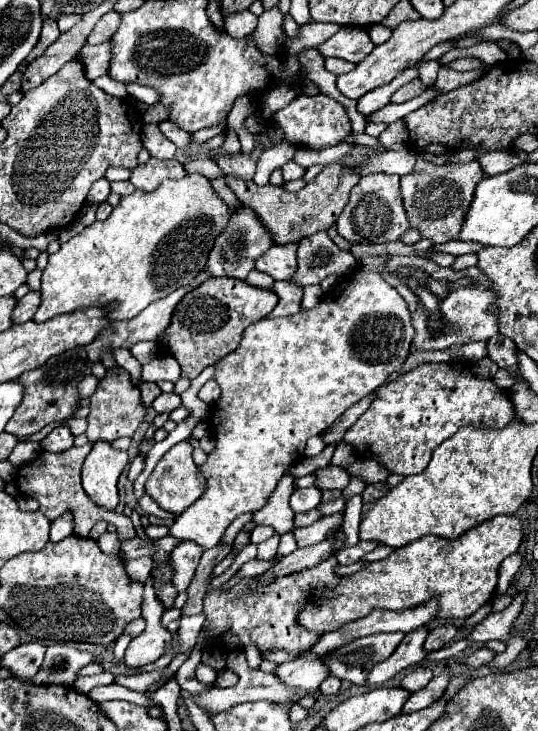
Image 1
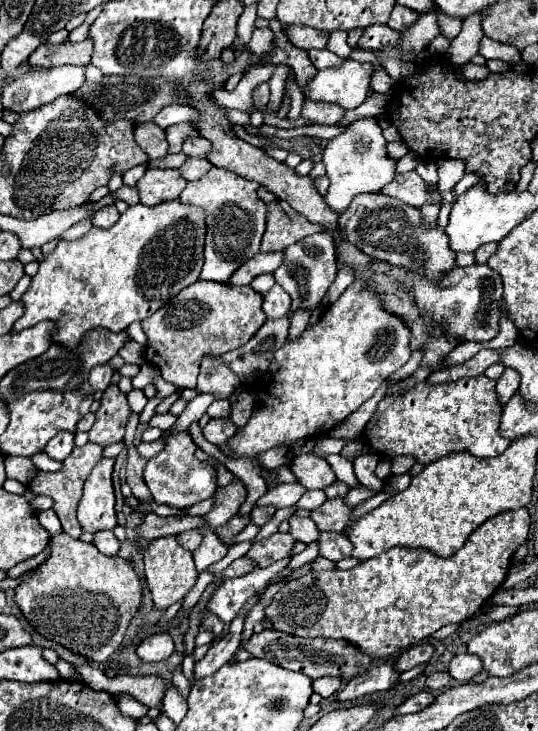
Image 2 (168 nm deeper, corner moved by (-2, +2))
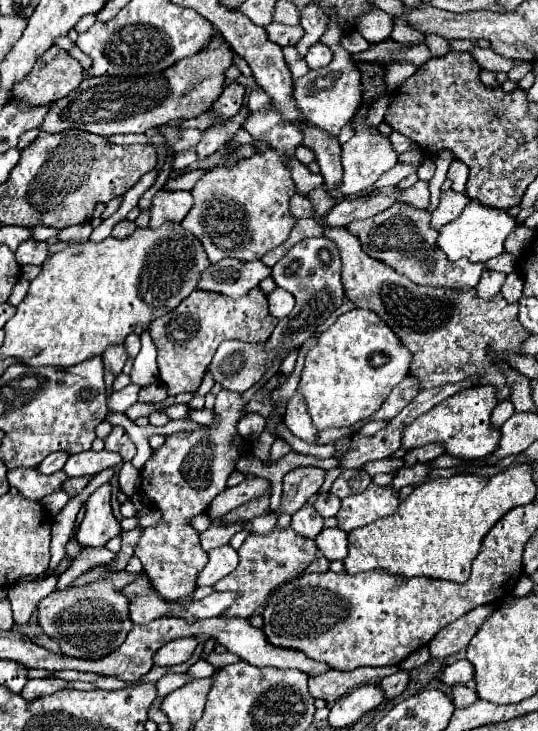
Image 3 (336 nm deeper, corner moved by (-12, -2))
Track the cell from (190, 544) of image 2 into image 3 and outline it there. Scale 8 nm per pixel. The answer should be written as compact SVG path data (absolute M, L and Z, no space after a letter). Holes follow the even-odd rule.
M234 524L234 526L210 526L206 532L200 534L200 546L204 548L204 552L210 552L218 546L224 546L230 542L230 538L234 536L234 532L242 530L242 524Z

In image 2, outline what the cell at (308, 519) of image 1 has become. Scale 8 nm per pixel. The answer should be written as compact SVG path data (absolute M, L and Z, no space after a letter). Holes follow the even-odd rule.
M330 498L312 512L312 520L322 532L342 532L352 516L352 506L346 506L344 498Z

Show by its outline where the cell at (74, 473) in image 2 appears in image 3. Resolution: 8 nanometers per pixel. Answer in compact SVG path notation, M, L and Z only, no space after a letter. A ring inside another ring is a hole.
M78 476L78 478L68 478L64 484L62 484L62 492L66 492L70 498L74 498L74 496L78 496L88 484L90 484L90 480L92 480L94 476Z

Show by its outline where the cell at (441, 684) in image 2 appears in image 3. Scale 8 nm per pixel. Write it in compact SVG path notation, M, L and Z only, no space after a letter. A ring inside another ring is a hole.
M452 684L450 688L452 688L452 702L456 708L468 706L468 704L472 704L472 700L478 700L476 690L466 688L466 684Z

